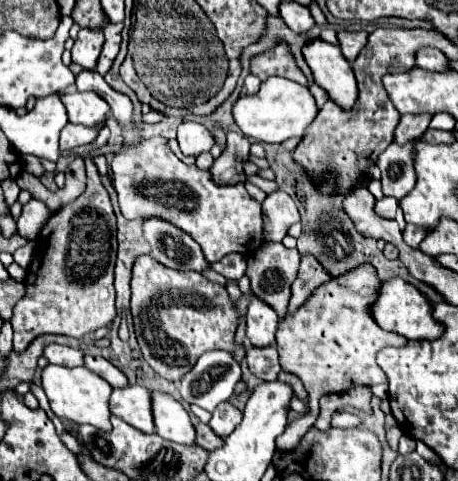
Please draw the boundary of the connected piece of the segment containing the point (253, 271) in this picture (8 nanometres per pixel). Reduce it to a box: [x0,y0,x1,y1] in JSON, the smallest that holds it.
[247,242,299,318]

